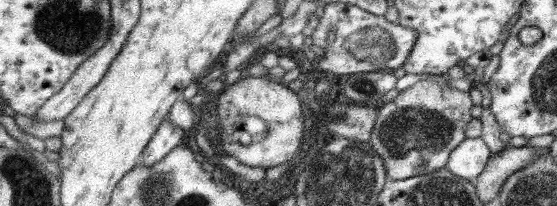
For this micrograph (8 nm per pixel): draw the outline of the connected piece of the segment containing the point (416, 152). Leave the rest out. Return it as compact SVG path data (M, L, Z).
M429 78L428 81L417 81L412 87L401 91L395 101L378 108L377 119L368 143L384 162L387 178L403 180L445 169L449 163L450 154L467 138L467 124L474 119L471 116L473 105L469 92L452 89L449 85L436 81L435 78Z

